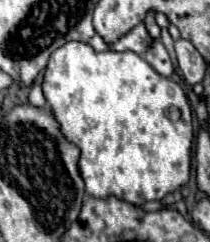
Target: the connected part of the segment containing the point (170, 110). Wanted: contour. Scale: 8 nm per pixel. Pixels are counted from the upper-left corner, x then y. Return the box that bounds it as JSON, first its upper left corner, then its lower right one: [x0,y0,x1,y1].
[43,41,193,205]

